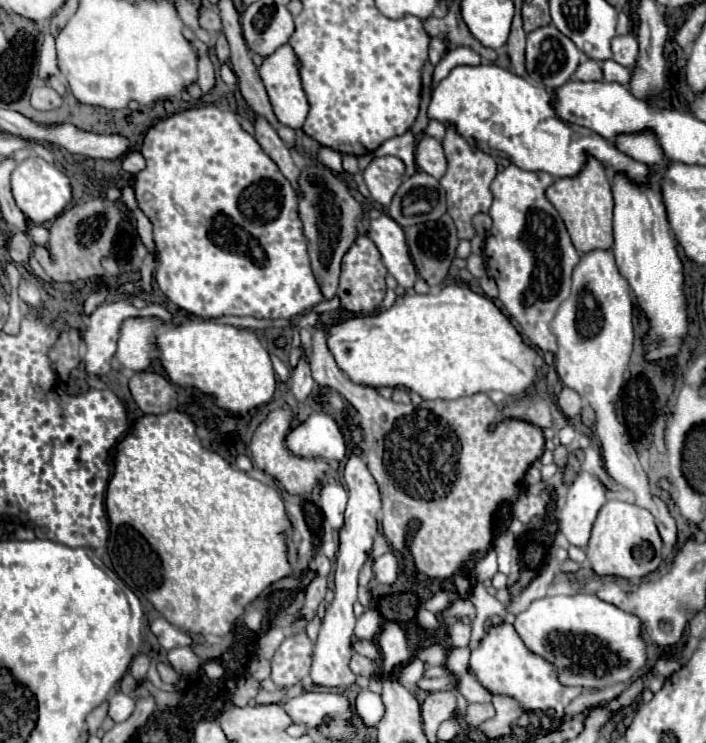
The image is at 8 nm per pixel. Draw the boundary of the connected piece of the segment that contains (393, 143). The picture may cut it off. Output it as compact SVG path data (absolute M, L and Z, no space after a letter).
M409 131L401 137L393 137L389 141L385 141L377 151L375 155L377 157L383 157L383 155L395 155L399 157L403 163L405 163L405 169L407 169L407 177L411 177L417 169L415 169L415 159L413 159L413 153L415 153L415 135Z

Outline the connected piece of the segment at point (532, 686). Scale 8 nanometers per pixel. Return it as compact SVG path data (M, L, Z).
M501 623L491 627L485 637L481 639L479 647L471 651L469 669L477 677L477 681L491 693L491 695L507 695L515 699L525 711L553 711L551 723L559 725L565 719L565 707L579 697L581 693L593 693L597 689L585 689L585 687L567 687L559 681L559 675L555 673L555 665L551 665L547 659L531 653L521 637L517 635L515 627L509 623Z

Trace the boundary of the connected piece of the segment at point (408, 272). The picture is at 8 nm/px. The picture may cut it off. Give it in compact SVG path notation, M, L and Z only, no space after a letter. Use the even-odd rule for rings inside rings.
M381 215L369 223L369 237L377 245L387 271L397 279L401 287L411 289L417 273L409 257L403 229L389 215Z

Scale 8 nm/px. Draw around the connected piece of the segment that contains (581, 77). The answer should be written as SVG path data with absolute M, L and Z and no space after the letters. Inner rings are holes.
M585 59L579 69L575 71L573 75L577 81L601 81L603 79L603 71L599 67L597 61L591 61L591 59Z

